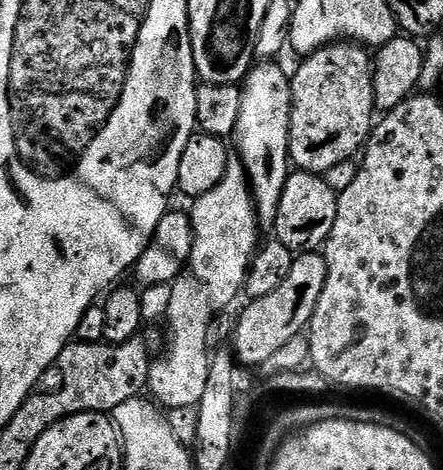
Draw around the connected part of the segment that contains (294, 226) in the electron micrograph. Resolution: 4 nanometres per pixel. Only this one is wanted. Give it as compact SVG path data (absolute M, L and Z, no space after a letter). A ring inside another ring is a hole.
M293 171L281 192L277 206L274 236L293 254L315 252L323 249L330 230L334 230L334 218L338 214L338 194L324 180L323 175L314 172Z

